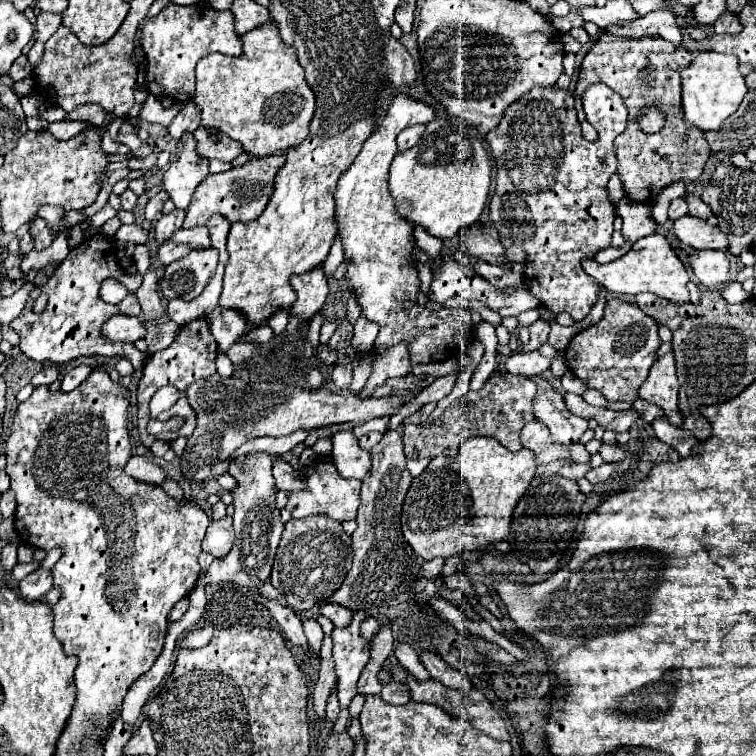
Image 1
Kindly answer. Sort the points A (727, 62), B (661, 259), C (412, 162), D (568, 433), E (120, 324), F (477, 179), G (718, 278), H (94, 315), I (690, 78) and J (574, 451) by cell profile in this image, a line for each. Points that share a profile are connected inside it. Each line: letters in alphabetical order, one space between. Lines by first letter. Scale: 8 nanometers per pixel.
A I
B
C F
D
E
G
H
J

